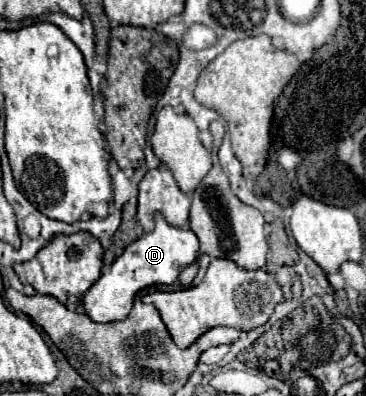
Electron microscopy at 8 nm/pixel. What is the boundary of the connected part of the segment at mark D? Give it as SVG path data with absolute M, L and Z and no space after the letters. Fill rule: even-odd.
M160 213L154 215L154 221L154 231L130 243L124 253L112 263L112 267L104 271L102 277L84 295L84 309L92 321L110 323L126 319L132 309L132 301L140 289L150 285L172 285L178 279L180 271L196 261L198 237L190 229L168 225Z

